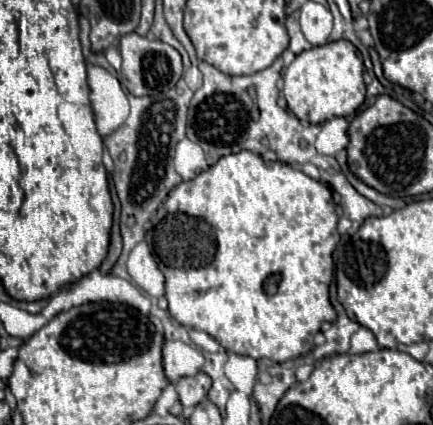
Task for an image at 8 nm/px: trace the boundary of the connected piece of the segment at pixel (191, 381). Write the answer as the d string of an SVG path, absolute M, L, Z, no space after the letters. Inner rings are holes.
M196 373L196 375L190 375L190 377L182 377L178 383L176 383L176 391L180 395L180 403L184 407L194 407L198 405L198 401L204 399L206 391L210 389L212 381L206 373Z

